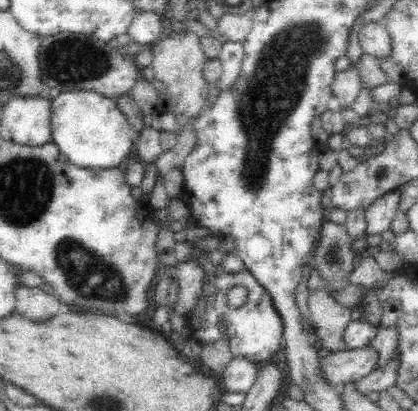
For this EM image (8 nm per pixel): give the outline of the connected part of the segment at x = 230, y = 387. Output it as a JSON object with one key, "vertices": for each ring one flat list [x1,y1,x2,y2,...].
{"vertices":[[235,357,220,377,223,393,247,395,257,378,257,365,245,357]]}

